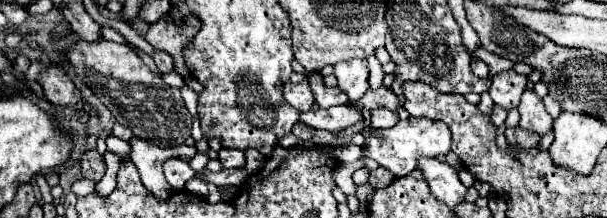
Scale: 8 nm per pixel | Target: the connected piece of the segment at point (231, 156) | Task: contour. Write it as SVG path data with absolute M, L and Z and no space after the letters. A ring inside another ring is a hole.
M221 148L219 152L219 162L223 168L243 168L245 166L245 156L241 150L229 150Z

